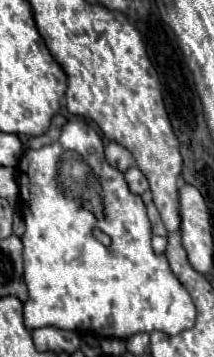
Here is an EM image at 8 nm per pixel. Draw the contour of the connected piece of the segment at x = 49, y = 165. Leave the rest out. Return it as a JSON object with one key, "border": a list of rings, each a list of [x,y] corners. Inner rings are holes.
{"border":[[[83,119],[67,121],[61,129],[59,141],[41,149],[25,149],[17,171],[19,177],[23,177],[21,201],[27,207],[27,211],[23,211],[27,229],[21,241],[25,259],[23,277],[29,289],[29,299],[23,307],[23,313],[25,325],[29,329],[57,327],[71,331],[89,331],[99,337],[127,339],[139,331],[163,331],[167,335],[177,335],[193,327],[195,305],[185,287],[171,273],[165,255],[161,257],[153,253],[151,223],[147,219],[145,205],[139,195],[133,195],[127,189],[123,173],[105,161],[104,144],[95,129],[89,127]],[[93,227],[99,227],[111,237],[109,247],[93,237]]]}

